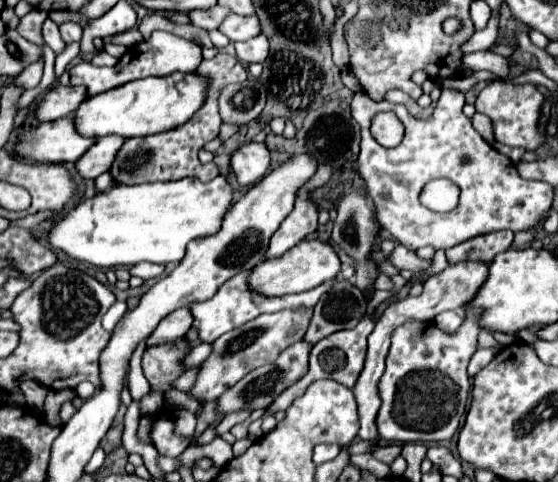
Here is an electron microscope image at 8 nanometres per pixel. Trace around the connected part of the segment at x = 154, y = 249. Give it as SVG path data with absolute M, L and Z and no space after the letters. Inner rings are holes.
M221 174L213 178L209 184L203 184L197 178L183 178L175 182L153 182L139 186L119 184L67 210L61 218L53 222L45 240L53 250L61 250L73 260L87 262L99 268L131 266L137 262L157 262L157 264L181 262L185 256L185 248L191 240L219 230L221 220L229 206L231 206L231 186Z

